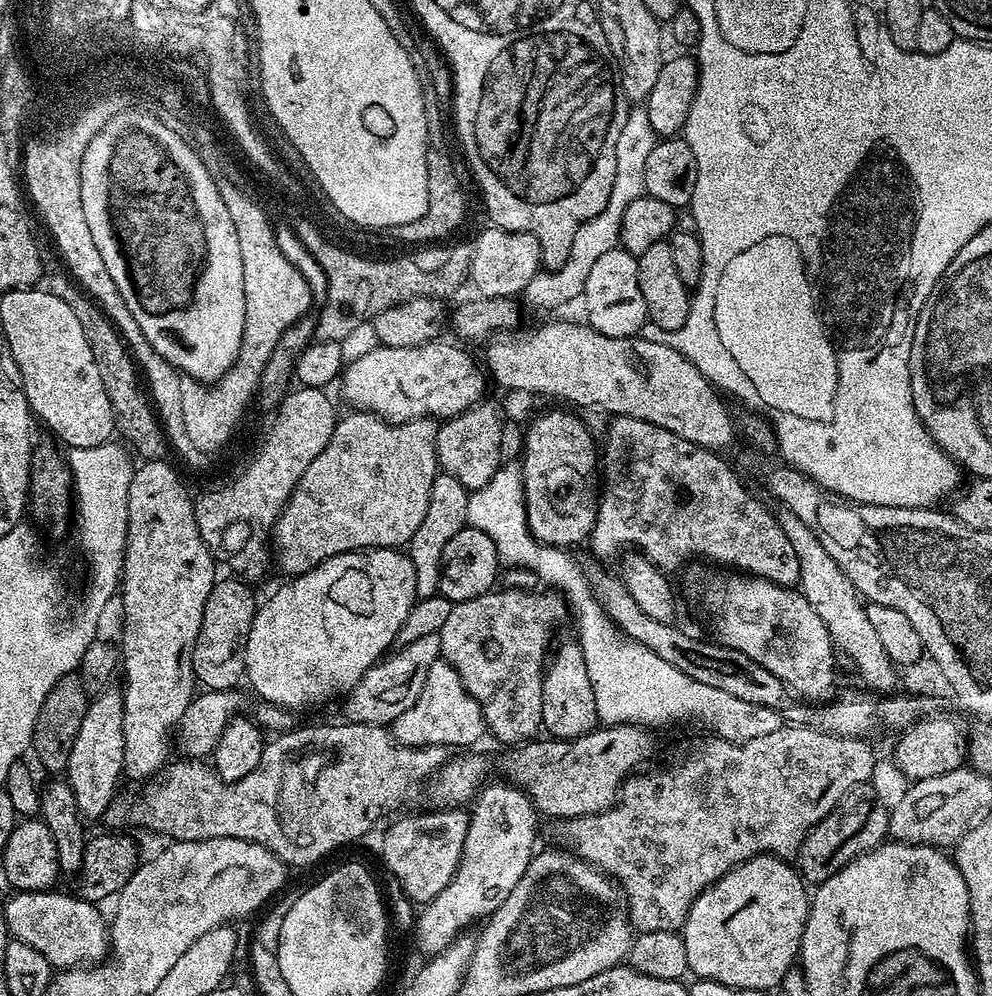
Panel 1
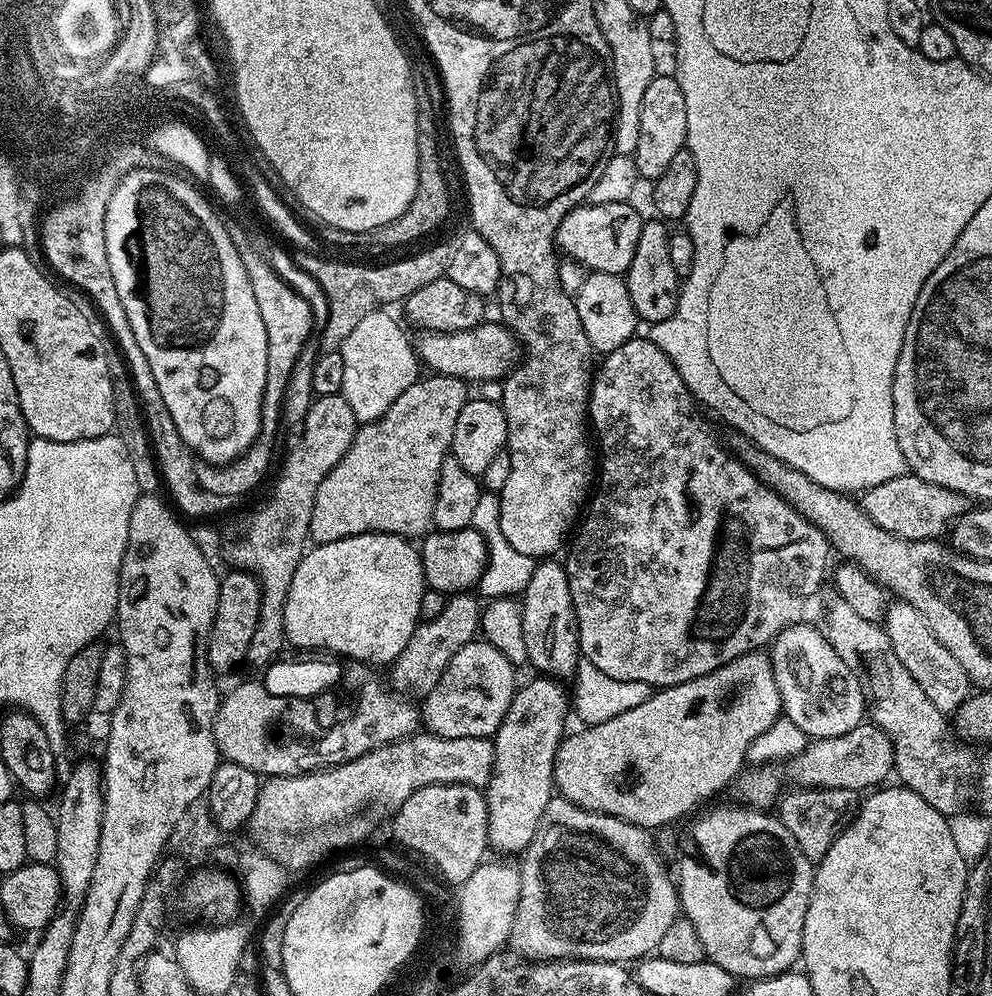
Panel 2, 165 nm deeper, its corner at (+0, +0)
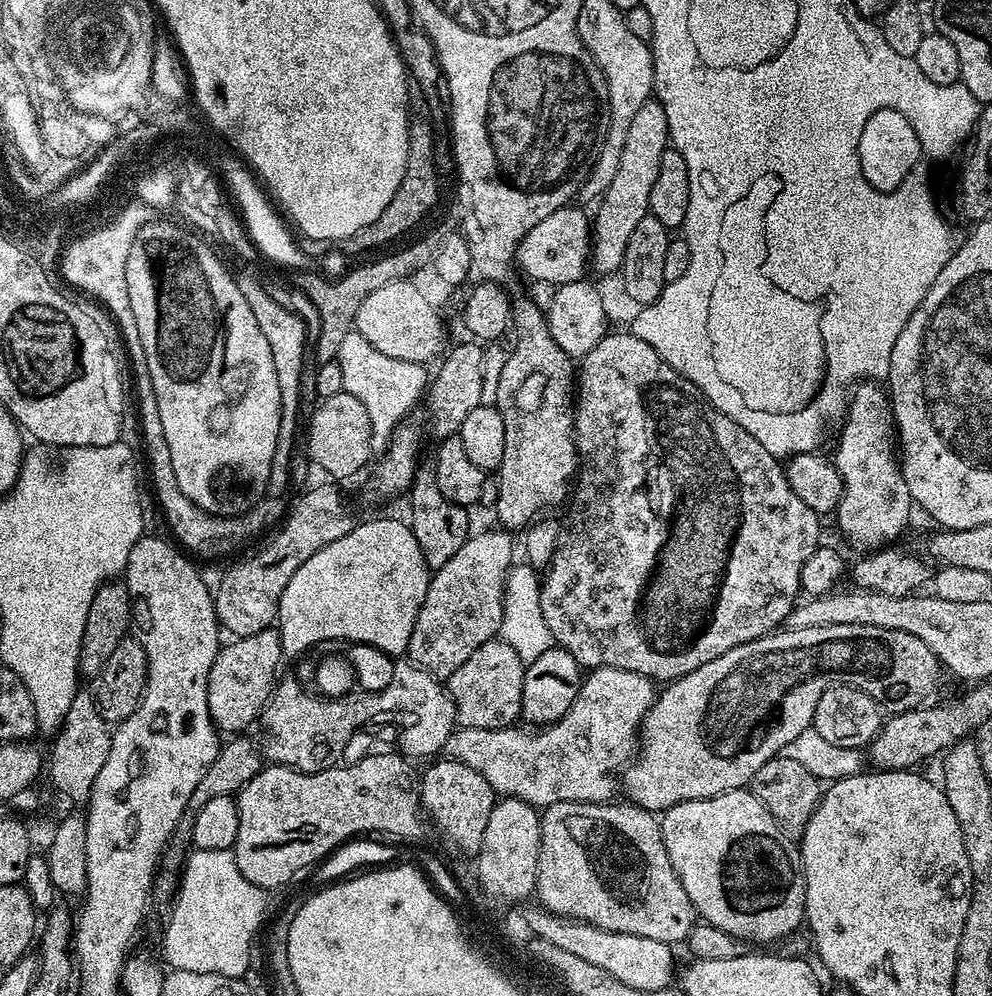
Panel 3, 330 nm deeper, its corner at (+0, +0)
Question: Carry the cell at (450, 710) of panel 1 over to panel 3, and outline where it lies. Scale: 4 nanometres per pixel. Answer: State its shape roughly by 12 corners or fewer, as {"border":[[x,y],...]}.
{"border":[[488,640],[446,682],[462,728],[521,719],[525,664]]}

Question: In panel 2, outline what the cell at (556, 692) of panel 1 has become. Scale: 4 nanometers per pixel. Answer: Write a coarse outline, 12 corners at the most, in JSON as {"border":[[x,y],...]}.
{"border":[[533,567],[522,593],[528,664],[572,678],[582,657],[568,569]]}

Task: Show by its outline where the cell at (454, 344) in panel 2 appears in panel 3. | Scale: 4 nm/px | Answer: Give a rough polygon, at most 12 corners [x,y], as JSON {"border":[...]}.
{"border":[[408,278],[374,290],[354,330],[389,358],[445,351],[439,310]]}

